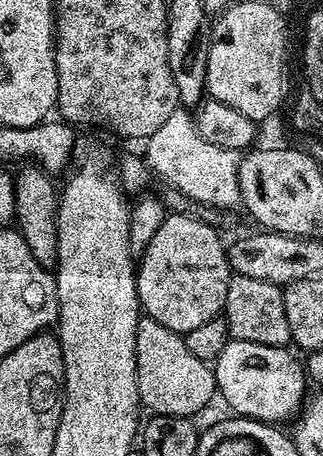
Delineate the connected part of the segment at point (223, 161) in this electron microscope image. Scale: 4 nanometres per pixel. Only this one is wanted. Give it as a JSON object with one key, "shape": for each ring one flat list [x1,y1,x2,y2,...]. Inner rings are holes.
{"shape":[[178,112,154,132,154,136,146,139,148,154,146,162,151,173,165,174,167,185,174,190,181,190,185,199,197,198,208,208,223,207,224,194,220,191,220,174,235,176,240,167,241,155,234,150,214,148,214,144,206,144,198,132,193,115,188,112]]}

